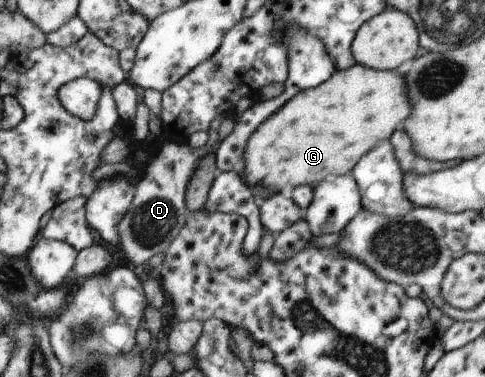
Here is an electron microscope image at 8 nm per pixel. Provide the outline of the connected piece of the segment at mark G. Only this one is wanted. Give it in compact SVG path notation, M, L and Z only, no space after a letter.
M355 63L353 67L337 70L318 87L298 92L287 100L281 110L260 125L246 146L246 171L242 182L251 189L255 184L271 188L274 193L287 193L295 187L313 187L325 178L347 175L358 160L378 144L387 142L400 123L409 117L409 104L401 75L391 71L377 71Z

